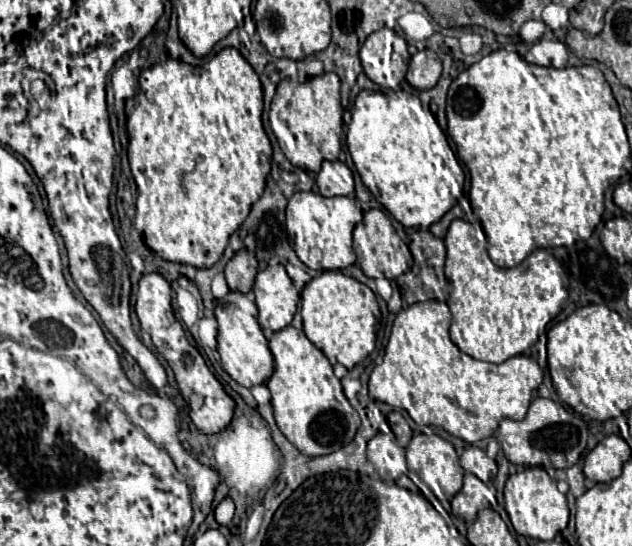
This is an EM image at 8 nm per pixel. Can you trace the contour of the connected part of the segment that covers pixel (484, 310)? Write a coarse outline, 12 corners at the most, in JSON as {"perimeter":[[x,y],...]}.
{"perimeter":[[480,223],[444,237],[450,337],[480,361],[532,347],[569,294],[534,249],[496,267]]}

